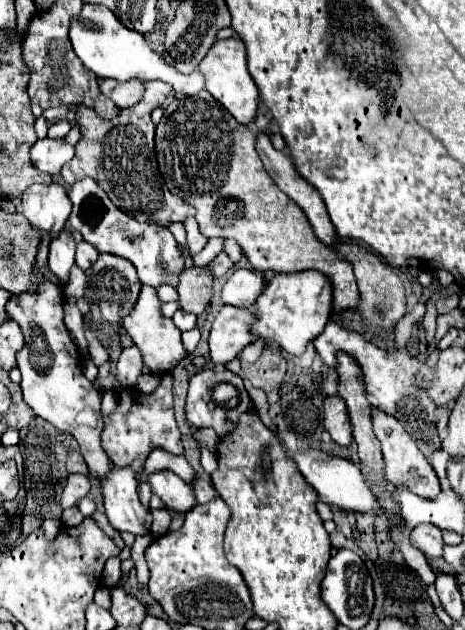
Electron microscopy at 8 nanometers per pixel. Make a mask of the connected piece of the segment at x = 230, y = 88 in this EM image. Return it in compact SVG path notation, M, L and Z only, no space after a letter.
M220 39L216 41L210 51L206 53L206 57L200 61L198 71L204 75L206 79L206 91L216 97L240 123L250 123L256 115L256 107L258 107L258 87L254 83L254 79L248 73L246 67L246 47L240 39Z

